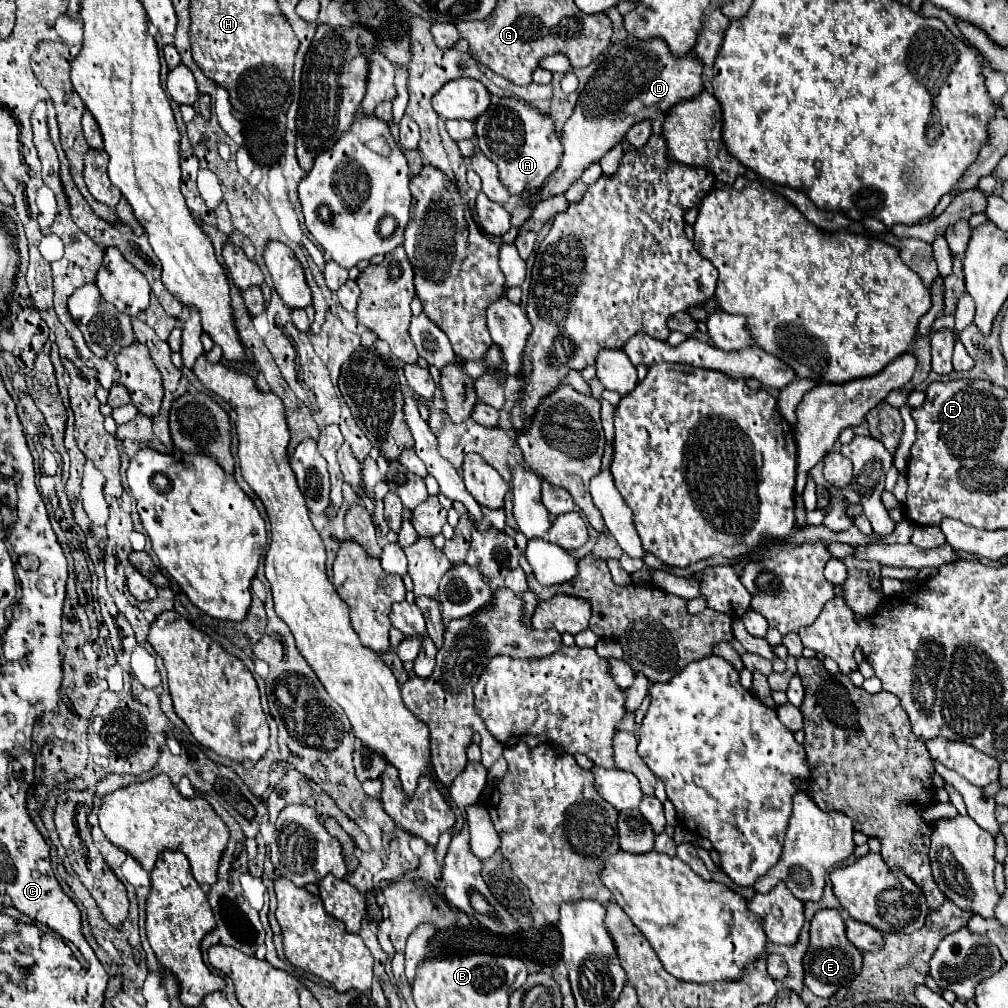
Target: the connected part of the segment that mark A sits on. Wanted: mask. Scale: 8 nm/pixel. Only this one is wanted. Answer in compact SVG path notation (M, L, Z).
M492 96L490 110L476 120L476 138L478 148L498 166L502 184L514 196L522 196L524 192L532 194L540 188L562 158L562 144L556 136L554 122L536 108L514 98Z

